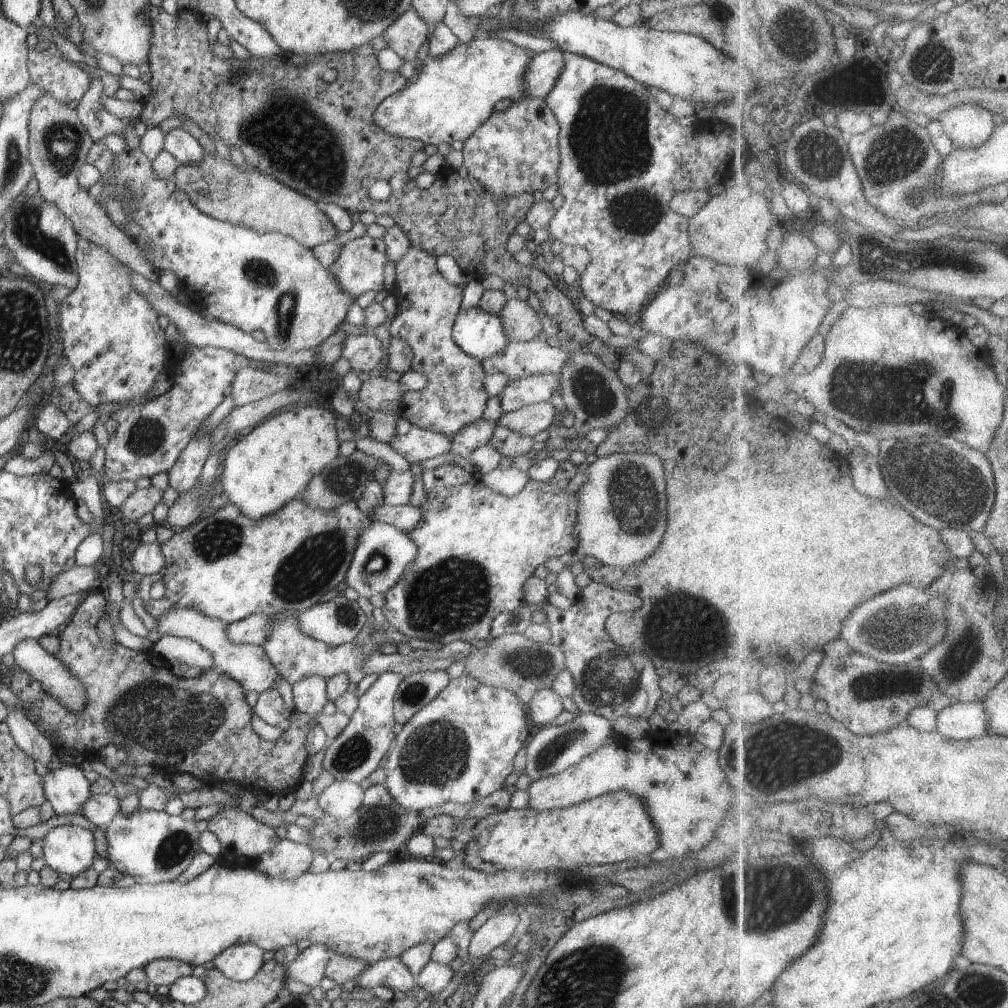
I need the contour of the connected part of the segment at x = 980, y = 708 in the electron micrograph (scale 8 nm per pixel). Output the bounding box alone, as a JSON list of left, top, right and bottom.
[937,702,991,740]

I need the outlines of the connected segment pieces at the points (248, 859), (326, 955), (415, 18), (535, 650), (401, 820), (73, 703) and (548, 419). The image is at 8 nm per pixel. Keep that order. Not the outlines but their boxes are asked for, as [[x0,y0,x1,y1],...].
[[207,807,281,867],[286,943,335,989],[383,8,432,63],[464,634,566,706],[308,785,425,863],[13,639,85,713],[498,401,557,437]]

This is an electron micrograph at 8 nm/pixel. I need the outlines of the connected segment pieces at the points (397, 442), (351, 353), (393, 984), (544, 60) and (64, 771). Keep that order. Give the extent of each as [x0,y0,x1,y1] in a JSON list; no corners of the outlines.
[[388,425,453,464],[340,333,384,373],[356,959,416,993],[525,50,565,99],[43,753,91,815]]

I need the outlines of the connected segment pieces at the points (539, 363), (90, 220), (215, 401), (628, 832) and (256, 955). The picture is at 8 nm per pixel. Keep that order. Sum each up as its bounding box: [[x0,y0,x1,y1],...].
[[480,339,573,379],[28,92,161,282],[102,347,251,481],[464,790,660,873],[214,943,265,981]]

